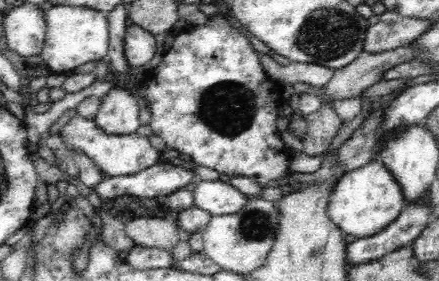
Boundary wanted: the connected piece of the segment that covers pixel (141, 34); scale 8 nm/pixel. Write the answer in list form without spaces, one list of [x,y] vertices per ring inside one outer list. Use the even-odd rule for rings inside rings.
[[[129,24],[124,42],[125,58],[131,67],[149,63],[157,51],[155,36],[139,25]]]

